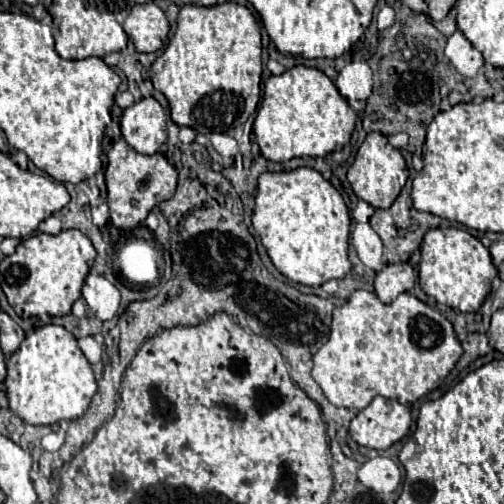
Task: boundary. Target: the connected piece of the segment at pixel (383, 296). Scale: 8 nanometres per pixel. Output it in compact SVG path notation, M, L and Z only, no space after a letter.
M398 262L398 264L388 264L384 266L376 278L374 278L374 288L378 298L384 304L390 304L392 300L396 300L398 294L408 292L414 286L414 270L408 262Z

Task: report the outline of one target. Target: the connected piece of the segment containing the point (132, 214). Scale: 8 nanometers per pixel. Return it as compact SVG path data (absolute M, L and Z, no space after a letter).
M124 138L114 142L114 146L110 148L108 168L104 175L110 216L112 216L114 226L122 230L130 230L138 226L140 222L144 222L154 206L174 196L176 184L178 184L178 172L164 158L162 152L156 152L152 156L140 154L134 148L130 148Z

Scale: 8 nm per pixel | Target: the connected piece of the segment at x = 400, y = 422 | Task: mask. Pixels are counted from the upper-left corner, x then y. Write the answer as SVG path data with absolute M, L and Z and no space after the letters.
M376 396L352 418L350 436L364 448L386 450L410 432L410 424L412 416L408 406Z

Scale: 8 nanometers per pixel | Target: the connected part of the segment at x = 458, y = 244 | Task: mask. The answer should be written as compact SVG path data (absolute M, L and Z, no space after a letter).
M434 228L424 234L420 252L422 252L422 258L418 263L418 283L428 296L432 296L438 304L446 304L464 314L476 312L482 306L482 302L486 300L486 296L492 290L492 280L496 278L498 270L492 264L488 248L478 238L474 238L472 234L468 234L462 228Z

